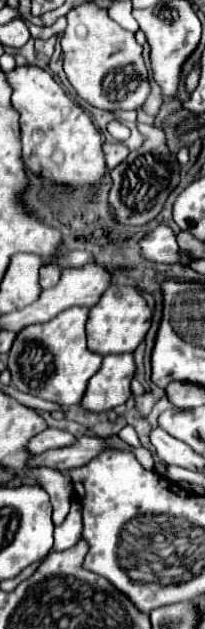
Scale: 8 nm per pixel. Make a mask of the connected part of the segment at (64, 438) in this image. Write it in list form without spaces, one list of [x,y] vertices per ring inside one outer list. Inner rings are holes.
[[[45,429],[45,431],[41,431],[39,435],[35,435],[25,449],[27,449],[31,455],[35,455],[35,453],[43,453],[43,451],[47,451],[47,449],[67,447],[67,445],[71,445],[71,443],[75,443],[75,437],[73,437],[71,433],[61,431],[61,429]]]

